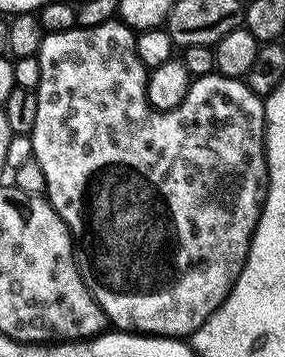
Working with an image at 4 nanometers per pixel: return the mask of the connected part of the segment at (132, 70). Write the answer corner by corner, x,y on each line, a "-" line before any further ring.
119,21
94,25
93,27
81,27
77,25
70,28
69,31
54,31
43,36
38,52
41,65
41,80
38,81
38,85
35,87
37,113
35,114
33,129
30,132
32,141
31,158
35,159
46,177
46,185
44,186
46,198
52,204
53,209
60,214
62,221
68,227
68,232
72,235
76,258
80,264
80,275
90,289
92,296
98,301
100,308
104,310
105,320
118,331
130,331
141,335
162,335
165,337
191,337
208,320
210,313
214,313
220,308
222,301
230,293
230,289
234,285
238,273
242,273
244,262
248,256
248,250
252,244
252,235
256,231
256,226
260,220
260,209
266,194
266,180
268,177
268,161
264,154
264,99
254,94
248,88
247,82
243,78
231,79
228,75
213,73
211,75
202,75
193,78
190,89
182,101
182,105
178,105
169,111
155,111
148,100
149,68
145,67
143,61
138,57
138,53
136,52
136,37
137,32

